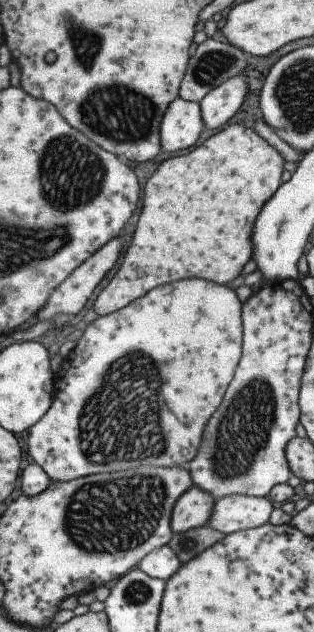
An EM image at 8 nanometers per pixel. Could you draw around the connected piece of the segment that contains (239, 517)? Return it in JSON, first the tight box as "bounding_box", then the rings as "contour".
{"bounding_box":[206,494,272,535],"contour":[[[230,494],[215,499],[206,525],[225,535],[268,522],[272,505],[261,497]]]}

